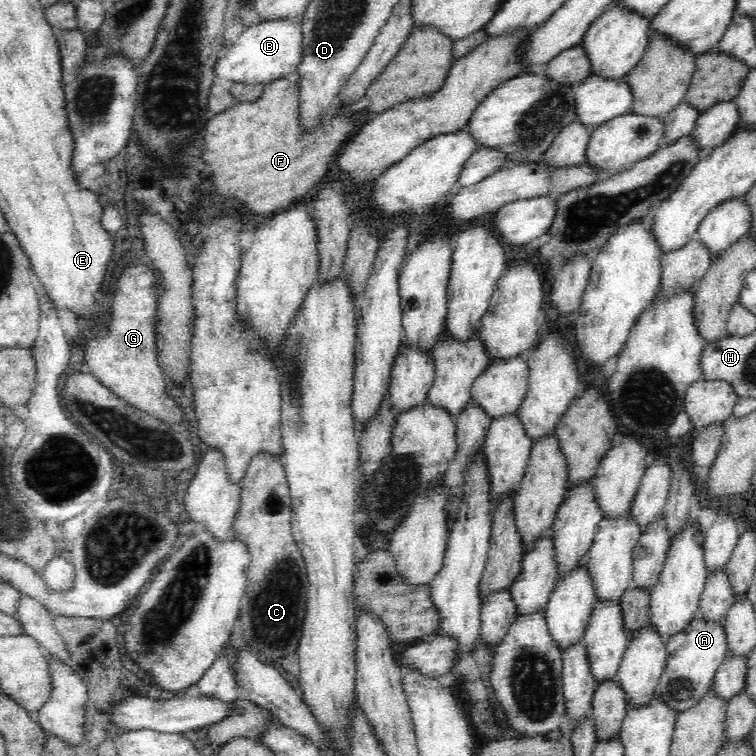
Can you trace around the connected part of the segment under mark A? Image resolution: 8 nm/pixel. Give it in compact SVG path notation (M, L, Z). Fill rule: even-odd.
M694 614L683 629L676 631L676 634L672 634L668 638L665 646L668 658L666 658L666 666L659 680L657 692L677 712L694 706L713 685L718 666L729 654L729 643L724 624L724 618L706 619L702 615Z

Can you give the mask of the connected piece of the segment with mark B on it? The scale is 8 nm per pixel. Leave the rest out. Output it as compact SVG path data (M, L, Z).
M302 16L290 18L268 19L250 25L243 30L236 41L224 42L226 56L219 58L216 64L217 78L224 78L244 83L262 82L268 84L282 75L297 72L304 58L304 31L302 31Z

